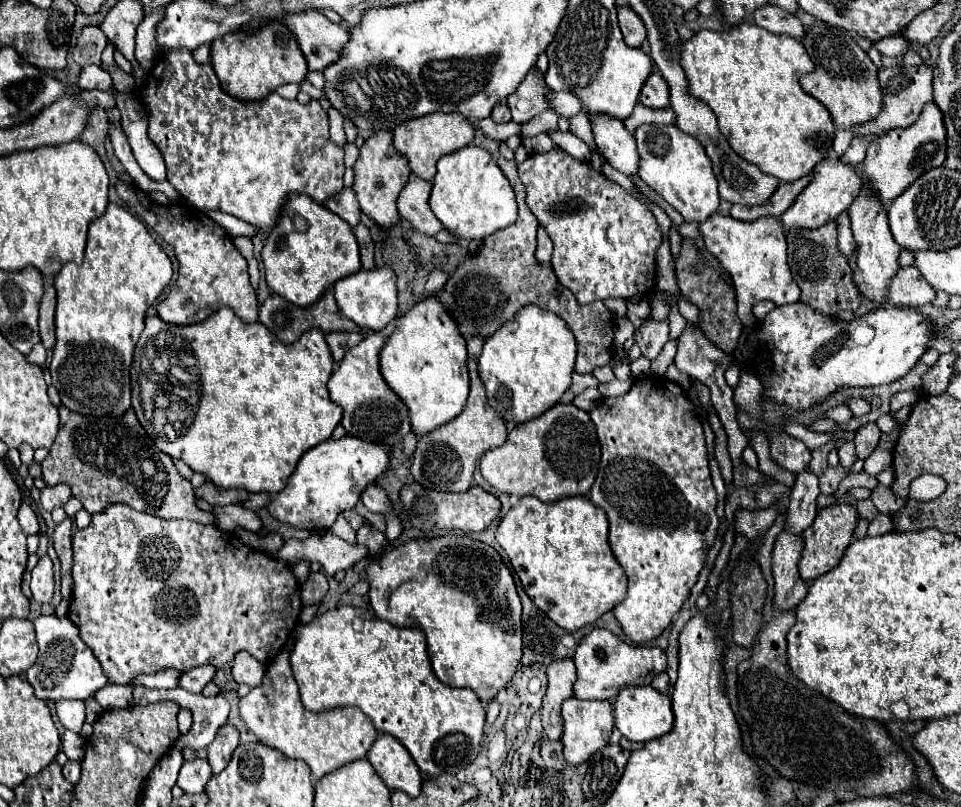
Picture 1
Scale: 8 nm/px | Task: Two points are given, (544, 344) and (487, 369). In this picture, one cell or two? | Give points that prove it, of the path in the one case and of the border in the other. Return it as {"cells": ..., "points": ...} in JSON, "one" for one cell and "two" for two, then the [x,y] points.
{"cells":"one","points":[[534,343],[526,355]]}

